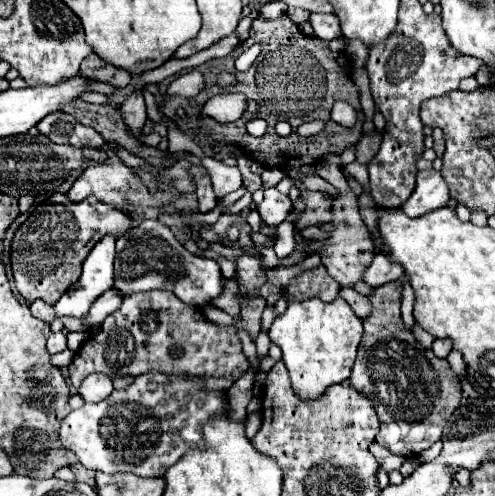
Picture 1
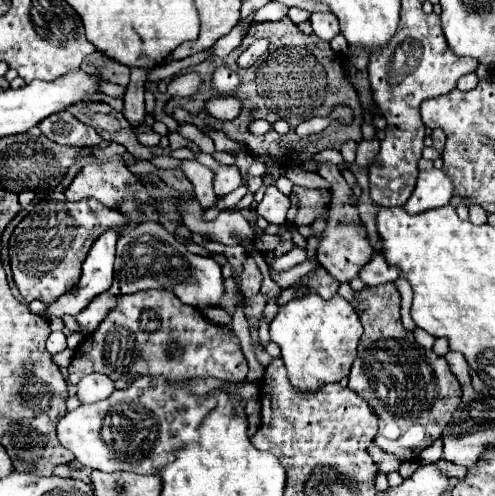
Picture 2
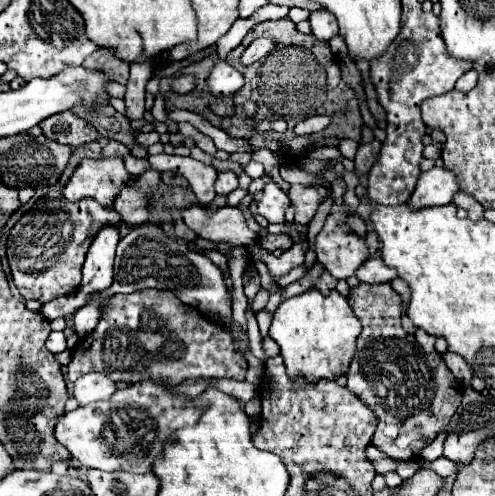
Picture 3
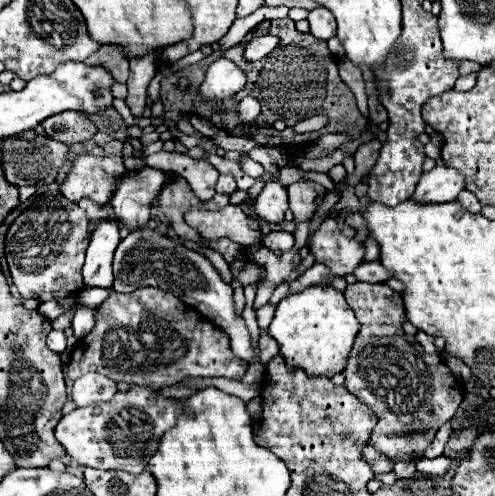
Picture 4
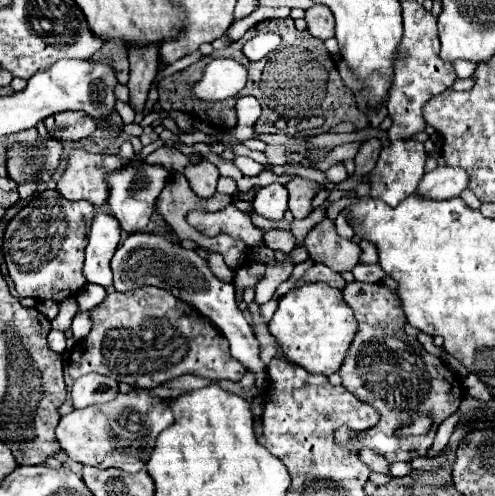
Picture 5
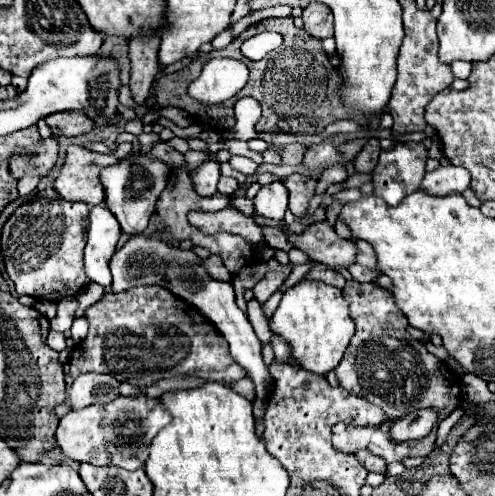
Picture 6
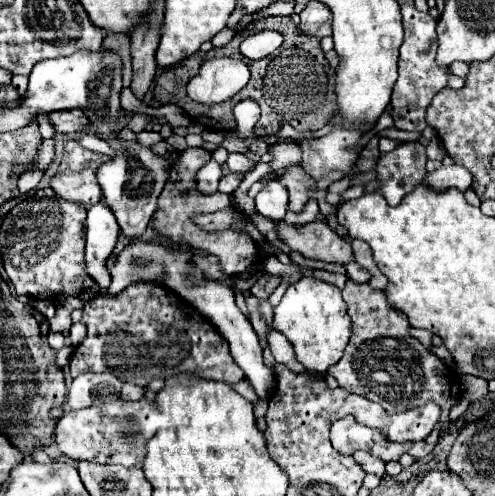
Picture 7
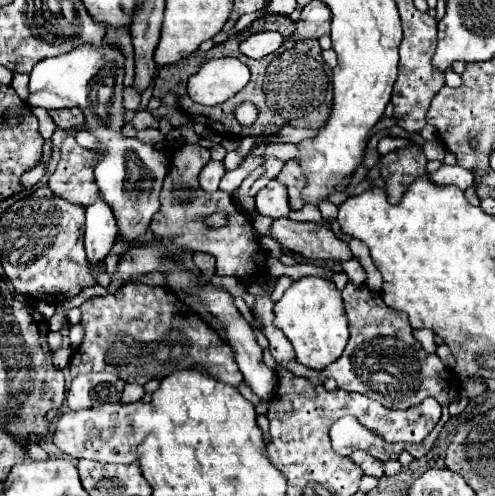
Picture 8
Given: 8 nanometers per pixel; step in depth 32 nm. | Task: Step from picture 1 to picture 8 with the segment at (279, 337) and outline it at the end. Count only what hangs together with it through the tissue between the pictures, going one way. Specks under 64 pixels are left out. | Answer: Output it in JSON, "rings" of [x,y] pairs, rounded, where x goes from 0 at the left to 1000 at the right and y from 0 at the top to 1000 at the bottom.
{"rings":[[[614,556],[598,565],[554,613],[554,637],[554,653],[590,690],[598,726],[634,746],[651,746],[675,730],[691,714],[707,677],[691,597],[671,565],[638,556]]]}

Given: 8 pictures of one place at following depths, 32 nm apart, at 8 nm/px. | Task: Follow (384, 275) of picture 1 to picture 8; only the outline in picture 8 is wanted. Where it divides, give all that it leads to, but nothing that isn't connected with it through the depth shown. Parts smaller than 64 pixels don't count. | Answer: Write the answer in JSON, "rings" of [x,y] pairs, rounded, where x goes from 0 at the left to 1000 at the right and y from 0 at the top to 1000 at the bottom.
{"rings":[[[695,524],[695,532],[687,532],[691,536],[691,544],[699,548],[699,556],[707,560],[707,569],[711,573],[731,573],[735,569],[735,560],[739,560],[739,552],[735,552],[735,540],[727,536],[727,528],[723,524]]]}

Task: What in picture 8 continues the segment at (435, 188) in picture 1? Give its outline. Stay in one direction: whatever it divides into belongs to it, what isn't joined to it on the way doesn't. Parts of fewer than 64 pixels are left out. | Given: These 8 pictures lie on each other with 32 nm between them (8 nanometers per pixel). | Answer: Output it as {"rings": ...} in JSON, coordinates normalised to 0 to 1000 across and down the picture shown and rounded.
{"rings":[[[893,331],[889,343],[881,343],[877,351],[869,351],[869,359],[881,363],[881,371],[917,371],[929,383],[941,383],[958,367],[954,347],[941,343],[941,339],[933,339],[933,335],[925,335],[925,331],[921,335]]]}

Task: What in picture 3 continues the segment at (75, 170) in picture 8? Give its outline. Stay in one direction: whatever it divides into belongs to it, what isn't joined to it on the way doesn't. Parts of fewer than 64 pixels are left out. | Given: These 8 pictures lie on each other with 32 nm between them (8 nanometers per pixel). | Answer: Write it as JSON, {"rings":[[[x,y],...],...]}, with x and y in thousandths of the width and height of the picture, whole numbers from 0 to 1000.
{"rings":[[[170,319],[125,379],[133,403],[190,399],[206,415],[222,415],[242,379],[263,363],[246,319]]]}

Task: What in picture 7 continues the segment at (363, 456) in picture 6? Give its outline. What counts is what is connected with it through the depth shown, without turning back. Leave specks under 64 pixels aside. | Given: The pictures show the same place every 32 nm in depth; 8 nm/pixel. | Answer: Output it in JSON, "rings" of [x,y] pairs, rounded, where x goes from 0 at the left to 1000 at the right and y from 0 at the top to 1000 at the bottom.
{"rings":[[[719,907],[719,911],[711,915],[711,923],[735,944],[739,956],[776,960],[776,931],[772,931],[768,923],[760,923],[760,919],[752,919],[752,915],[735,911],[735,907]]]}

